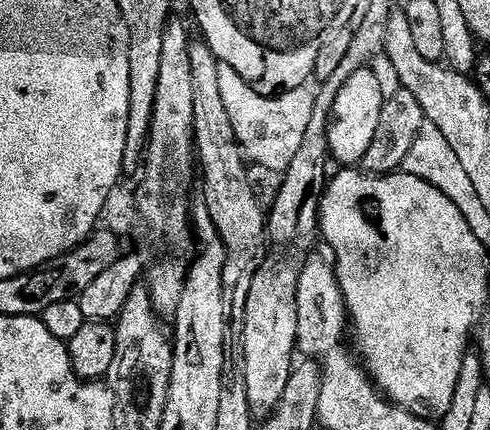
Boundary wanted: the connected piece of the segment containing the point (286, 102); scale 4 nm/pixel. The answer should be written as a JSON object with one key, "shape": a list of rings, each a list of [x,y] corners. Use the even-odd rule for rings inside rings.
{"shape":[[[221,63],[218,67],[218,84],[222,99],[230,114],[230,123],[234,123],[234,135],[247,160],[253,166],[261,165],[276,175],[283,174],[294,160],[294,154],[306,135],[310,115],[314,115],[315,92],[311,88],[289,89],[279,95],[265,95],[254,91],[234,67]]]}

